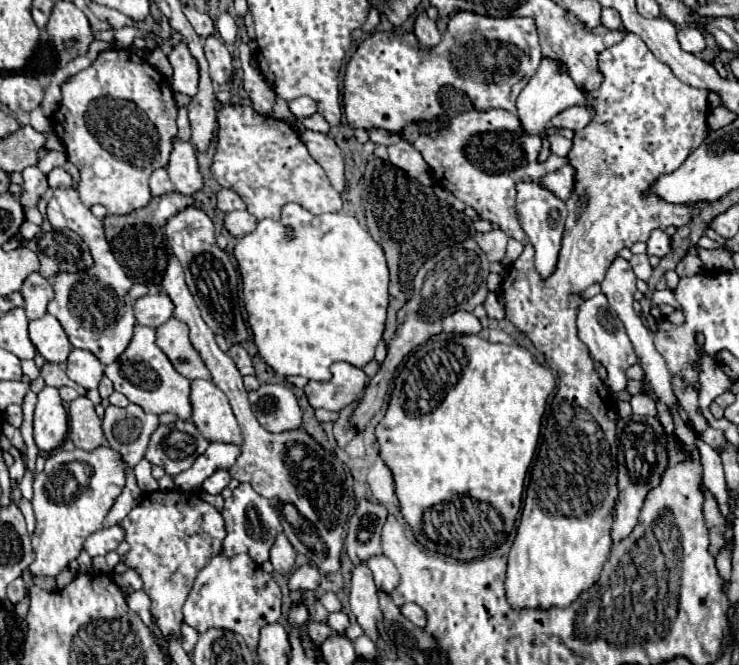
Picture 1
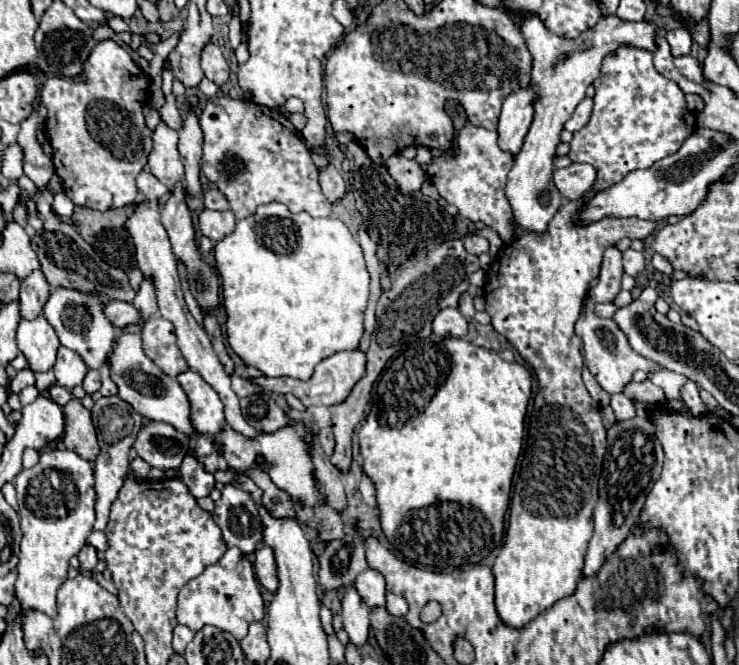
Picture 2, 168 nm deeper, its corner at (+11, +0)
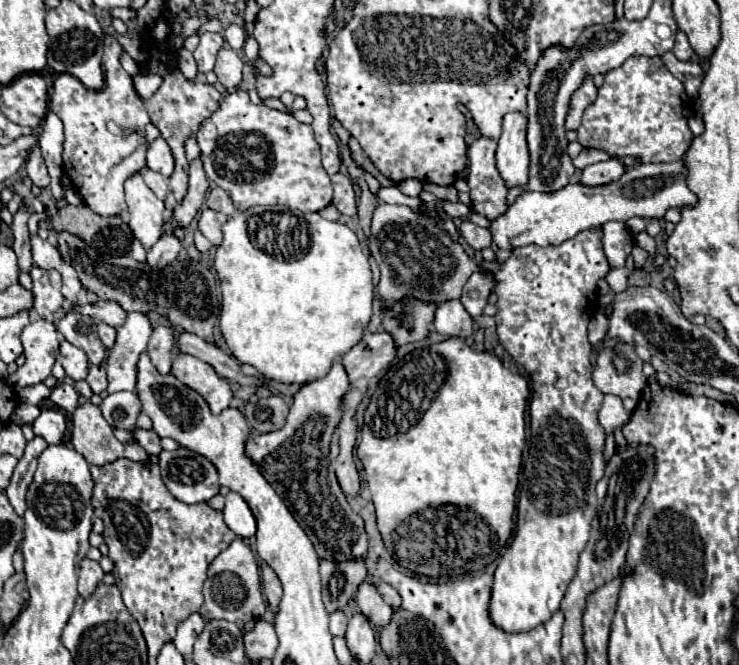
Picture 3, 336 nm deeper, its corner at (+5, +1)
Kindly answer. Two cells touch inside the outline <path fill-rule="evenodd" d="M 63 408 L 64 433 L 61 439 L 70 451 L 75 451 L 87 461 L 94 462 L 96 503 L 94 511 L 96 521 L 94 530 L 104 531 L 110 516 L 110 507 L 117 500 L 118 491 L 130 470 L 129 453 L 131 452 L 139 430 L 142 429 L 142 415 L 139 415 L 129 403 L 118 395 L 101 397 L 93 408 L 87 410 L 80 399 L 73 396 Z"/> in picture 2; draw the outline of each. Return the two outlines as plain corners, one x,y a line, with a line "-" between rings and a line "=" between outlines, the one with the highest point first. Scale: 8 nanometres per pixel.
118,395
101,397
90,409
92,421
97,433
97,441
100,451
94,462
96,503
94,511
96,521
94,530
104,531
110,516
110,507
117,500
118,491
121,491
122,483
130,470
129,453
131,452
139,430
142,429
142,415
139,415
129,403
123,401
=
73,396
63,408
64,433
61,439
70,451
75,451
87,461
95,462
95,458
100,451
97,441
97,433
92,415
87,410
80,399

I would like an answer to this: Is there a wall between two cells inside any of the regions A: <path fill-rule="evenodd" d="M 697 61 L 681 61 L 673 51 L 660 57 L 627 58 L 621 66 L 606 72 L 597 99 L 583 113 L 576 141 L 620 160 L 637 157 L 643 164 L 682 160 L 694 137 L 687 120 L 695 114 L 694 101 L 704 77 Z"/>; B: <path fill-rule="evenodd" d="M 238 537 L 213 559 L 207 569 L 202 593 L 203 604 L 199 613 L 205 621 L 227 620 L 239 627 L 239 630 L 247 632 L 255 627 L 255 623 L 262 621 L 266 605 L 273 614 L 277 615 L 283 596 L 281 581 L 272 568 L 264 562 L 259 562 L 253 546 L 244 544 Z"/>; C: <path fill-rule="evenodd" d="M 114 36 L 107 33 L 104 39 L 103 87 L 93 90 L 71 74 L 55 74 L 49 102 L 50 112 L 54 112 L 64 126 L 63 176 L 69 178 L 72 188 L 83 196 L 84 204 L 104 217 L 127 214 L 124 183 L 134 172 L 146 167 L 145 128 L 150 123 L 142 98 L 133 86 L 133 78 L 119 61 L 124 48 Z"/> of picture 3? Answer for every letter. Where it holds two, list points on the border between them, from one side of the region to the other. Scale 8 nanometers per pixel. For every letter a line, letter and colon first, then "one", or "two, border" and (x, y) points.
A: two, border (660, 57), (664, 66), (682, 84), (684, 90), (693, 101)
B: two, border (260, 564), (258, 568), (261, 579), (261, 594), (267, 604)
C: one

